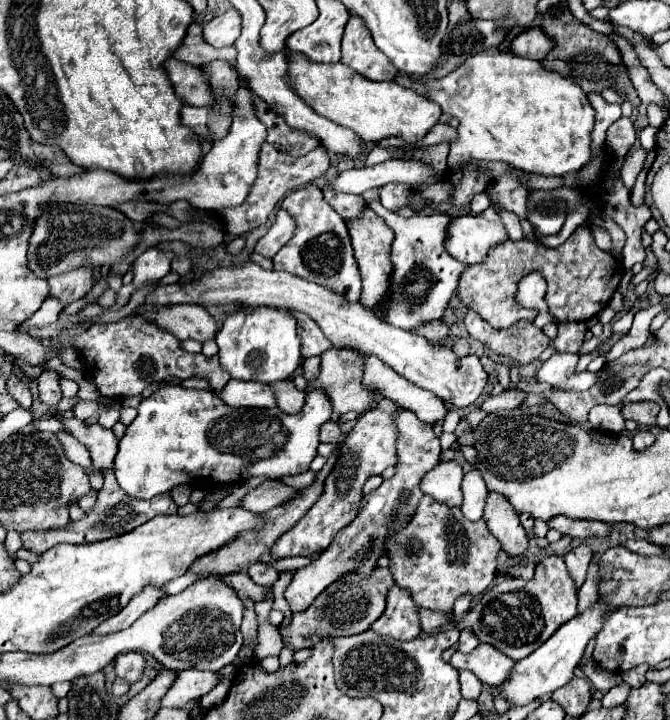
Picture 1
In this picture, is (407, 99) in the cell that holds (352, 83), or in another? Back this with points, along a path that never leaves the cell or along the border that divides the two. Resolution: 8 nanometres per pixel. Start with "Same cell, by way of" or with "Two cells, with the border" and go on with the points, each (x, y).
Same cell, by way of (380, 90)

